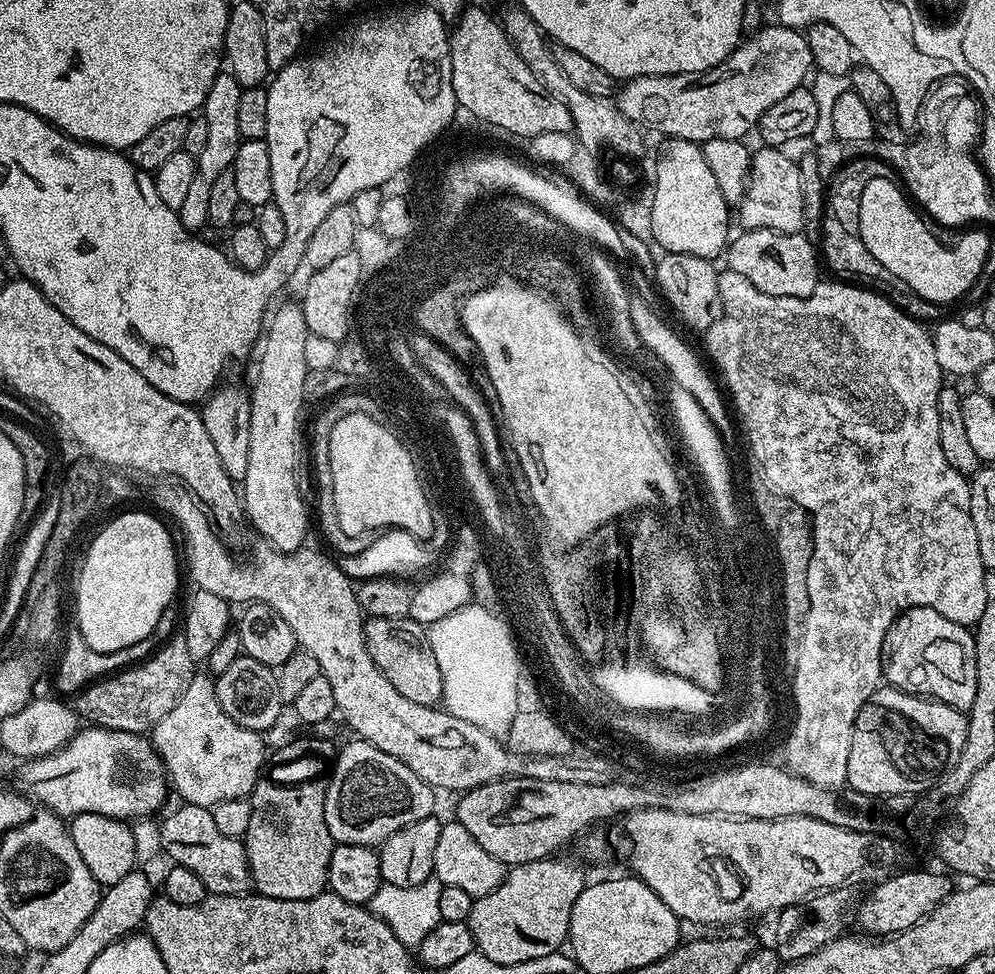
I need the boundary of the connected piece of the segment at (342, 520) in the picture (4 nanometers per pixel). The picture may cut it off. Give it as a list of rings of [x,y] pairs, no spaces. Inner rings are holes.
[[[363,414],[349,416],[332,428],[330,442],[330,474],[334,478],[334,506],[338,526],[346,535],[353,538],[363,537],[364,532],[375,533],[377,530],[400,528],[410,531],[418,537],[431,535],[428,530],[428,507],[425,500],[420,500],[418,477],[412,476],[412,464],[404,457],[402,445],[396,444],[388,431],[380,428],[378,422],[364,419]]]

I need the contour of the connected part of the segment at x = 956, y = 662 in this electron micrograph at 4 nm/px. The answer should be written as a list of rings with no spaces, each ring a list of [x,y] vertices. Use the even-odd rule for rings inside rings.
[[[911,608],[890,626],[880,651],[880,667],[882,676],[891,687],[909,692],[915,696],[926,696],[967,713],[974,706],[974,690],[976,689],[976,638],[965,625],[950,622],[938,610],[933,608]]]

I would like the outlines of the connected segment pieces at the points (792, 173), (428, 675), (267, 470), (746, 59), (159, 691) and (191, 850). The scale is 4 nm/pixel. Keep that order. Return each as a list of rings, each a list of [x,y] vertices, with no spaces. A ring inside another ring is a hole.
[[[760,146],[751,153],[752,165],[748,171],[748,185],[738,205],[740,220],[745,229],[765,228],[775,232],[800,232],[804,224],[804,180],[800,177],[801,165],[786,158],[776,146]]]
[[[373,616],[364,621],[364,641],[370,650],[370,658],[374,658],[376,668],[382,670],[390,686],[394,686],[402,698],[410,698],[410,702],[418,702],[422,706],[441,703],[444,695],[442,670],[438,670],[438,658],[434,658],[432,641],[425,625],[411,618],[401,619],[397,623]]]
[[[299,303],[284,304],[280,309],[271,313],[270,319],[266,324],[266,331],[262,336],[262,343],[259,345],[260,365],[256,368],[256,381],[250,385],[250,395],[252,409],[250,410],[250,450],[249,450],[249,469],[246,470],[246,476],[242,481],[242,499],[244,501],[244,514],[247,523],[256,527],[256,532],[260,536],[265,536],[267,543],[278,552],[294,552],[305,543],[304,535],[308,532],[308,508],[304,505],[304,500],[300,497],[300,484],[296,481],[296,467],[300,464],[300,411],[306,407],[304,398],[304,387],[306,386],[306,374],[309,372],[306,366],[306,338],[309,330],[306,326],[306,318],[302,314]]]
[[[773,22],[741,39],[740,45],[718,66],[705,72],[639,76],[627,81],[621,87],[624,89],[615,93],[614,103],[626,118],[645,129],[661,132],[664,138],[692,140],[699,145],[710,138],[744,140],[747,132],[759,125],[762,114],[774,102],[786,98],[790,90],[801,87],[813,68],[807,35]]]
[[[176,634],[161,644],[148,659],[88,685],[75,697],[74,708],[93,725],[144,734],[155,728],[159,720],[166,718],[170,710],[174,710],[197,672],[198,664],[186,647],[186,638]]]
[[[181,803],[165,820],[159,821],[160,846],[163,855],[172,859],[173,865],[191,870],[202,878],[202,886],[206,886],[208,893],[214,896],[243,896],[253,887],[252,875],[248,869],[248,859],[244,849],[243,839],[235,840],[226,838],[226,834],[218,831],[218,825],[214,823],[212,809],[194,806],[193,804]]]

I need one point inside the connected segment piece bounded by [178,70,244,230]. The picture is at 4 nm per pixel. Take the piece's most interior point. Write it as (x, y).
(220, 111)

